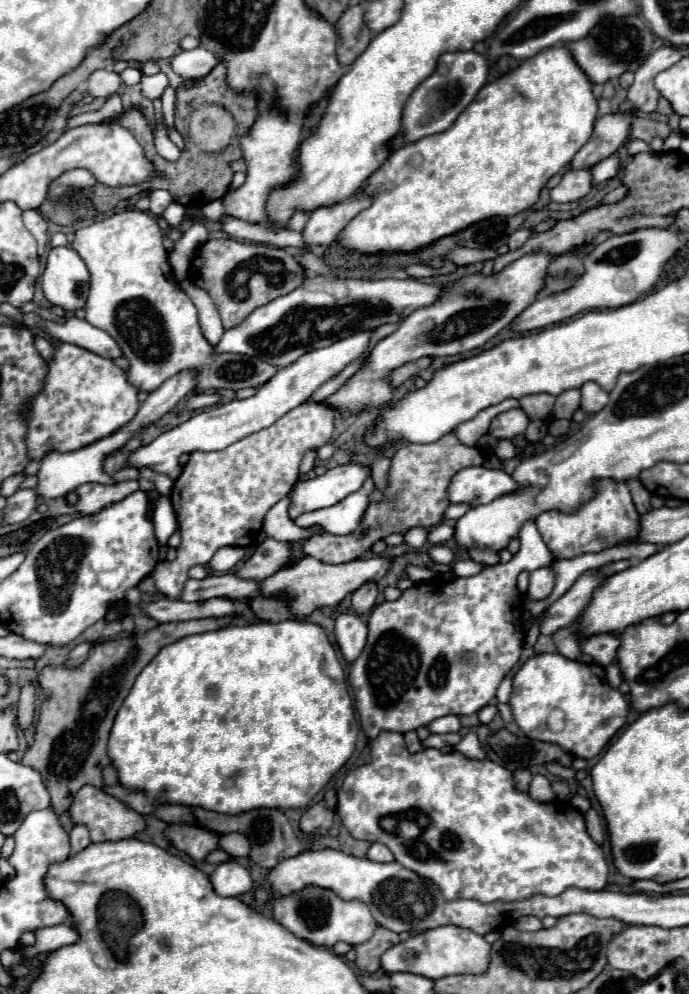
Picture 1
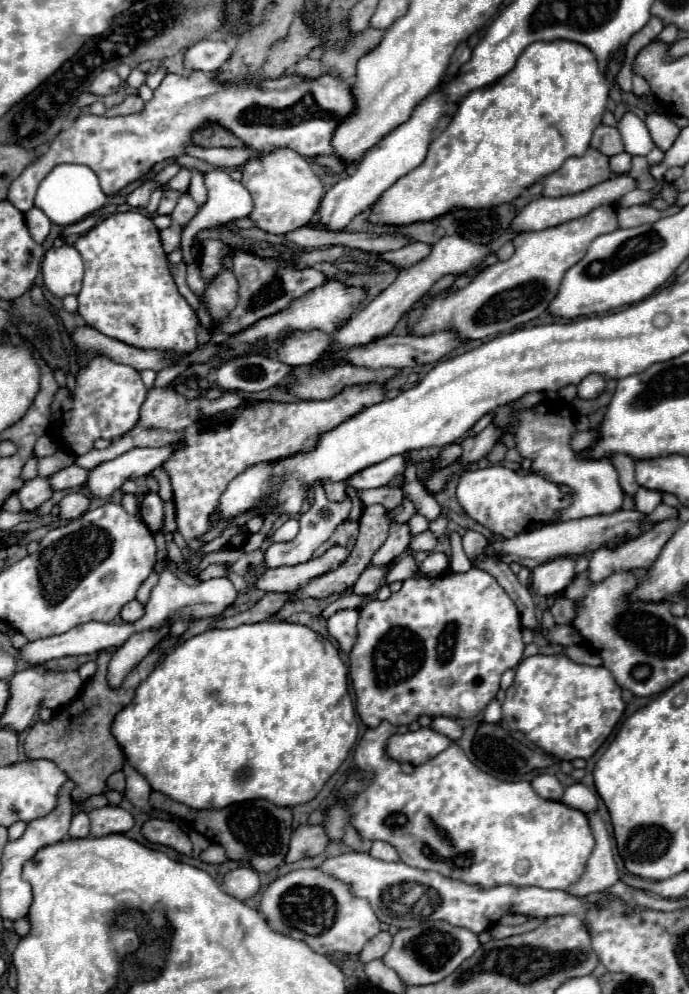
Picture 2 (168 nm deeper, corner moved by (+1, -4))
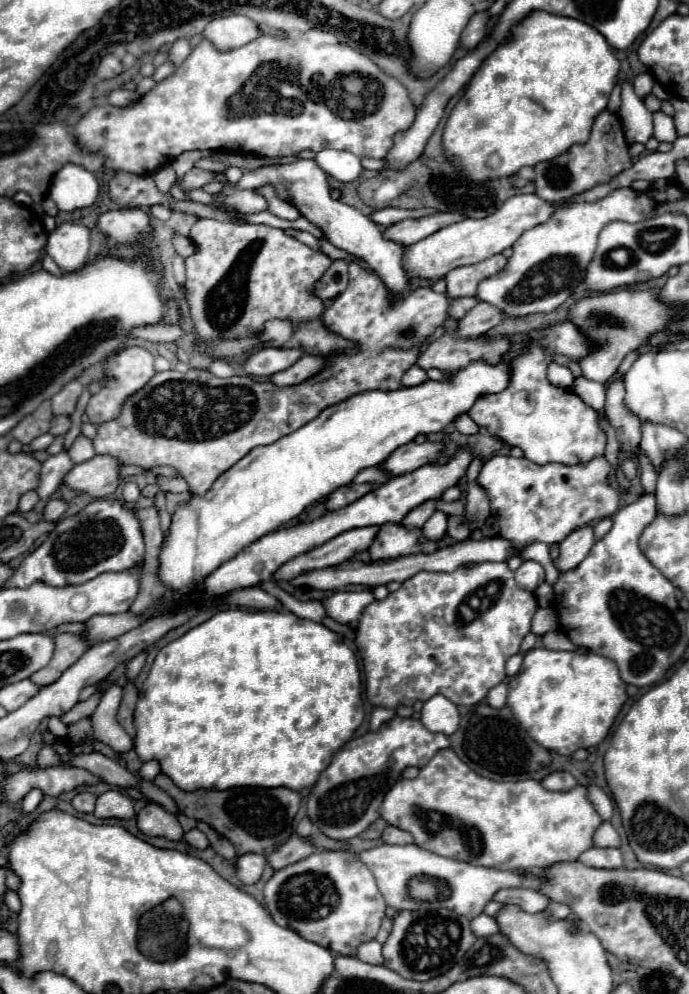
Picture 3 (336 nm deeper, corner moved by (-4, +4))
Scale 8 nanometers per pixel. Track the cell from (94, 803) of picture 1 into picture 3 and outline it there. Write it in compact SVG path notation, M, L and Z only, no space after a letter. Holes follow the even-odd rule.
M111 789L97 797L97 805L93 811L95 817L117 817L117 819L131 819L135 817L133 801L117 789Z

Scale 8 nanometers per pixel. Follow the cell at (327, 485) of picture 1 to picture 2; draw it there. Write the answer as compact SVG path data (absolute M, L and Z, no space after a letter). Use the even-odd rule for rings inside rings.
M394 455L382 463L370 465L358 473L354 473L352 477L348 477L344 481L346 487L362 491L362 489L376 489L376 487L384 487L392 477L404 473L404 457L402 455Z

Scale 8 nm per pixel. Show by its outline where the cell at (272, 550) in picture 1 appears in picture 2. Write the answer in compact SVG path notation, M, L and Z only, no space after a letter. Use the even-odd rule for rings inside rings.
M314 483L314 503L312 507L300 515L300 533L286 543L270 543L268 549L264 551L264 569L274 569L274 567L292 567L298 563L306 563L310 561L312 553L332 535L332 531L348 517L350 511L350 499L346 499L344 503L330 503L324 495L324 487L320 483Z

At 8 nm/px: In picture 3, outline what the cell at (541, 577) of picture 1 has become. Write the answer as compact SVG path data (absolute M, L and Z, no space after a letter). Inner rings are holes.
M579 527L575 529L571 535L567 535L561 543L559 543L559 557L555 559L555 565L559 571L569 571L573 567L577 567L589 553L589 549L595 543L595 535L593 535L593 527Z

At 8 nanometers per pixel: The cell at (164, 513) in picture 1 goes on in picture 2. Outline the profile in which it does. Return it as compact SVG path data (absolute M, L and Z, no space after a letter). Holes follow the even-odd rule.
M148 493L140 505L142 519L148 525L148 529L154 533L164 531L164 505L166 501L158 493Z

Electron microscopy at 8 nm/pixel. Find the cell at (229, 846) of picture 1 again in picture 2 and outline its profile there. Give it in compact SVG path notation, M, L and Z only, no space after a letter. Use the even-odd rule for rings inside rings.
M212 843L212 845L200 855L200 859L206 861L206 863L224 863L224 861L228 861L228 855L226 855L226 849L224 849L222 845Z

